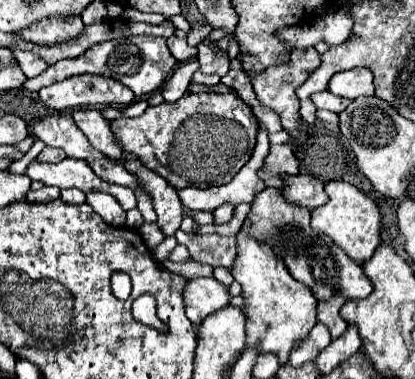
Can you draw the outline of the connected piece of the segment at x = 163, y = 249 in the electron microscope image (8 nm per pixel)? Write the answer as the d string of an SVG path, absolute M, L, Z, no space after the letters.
M166 237L166 239L152 251L152 255L156 257L158 263L164 263L164 261L168 261L168 255L172 253L172 249L174 249L176 245L178 245L178 243L176 243L176 237Z

